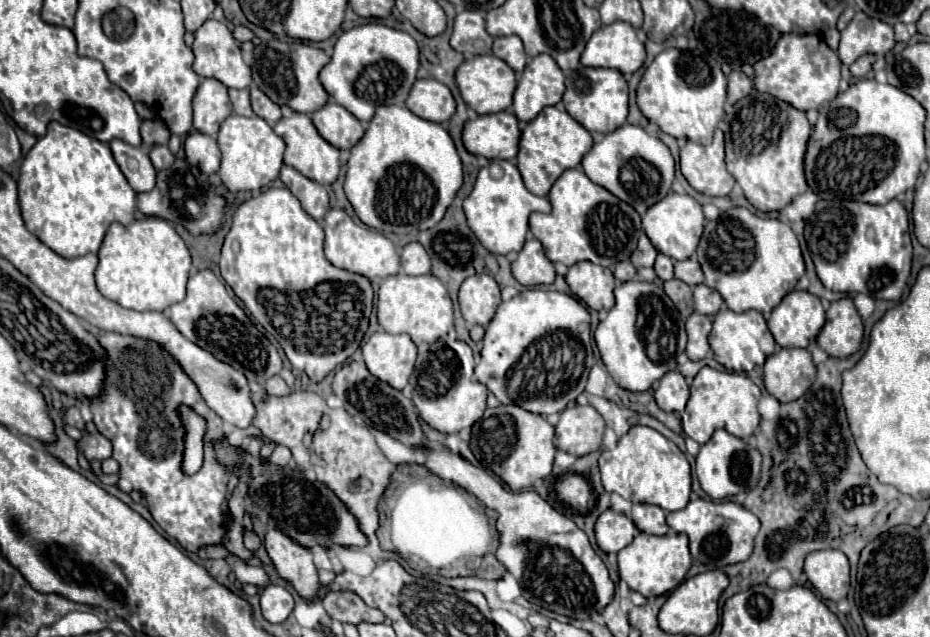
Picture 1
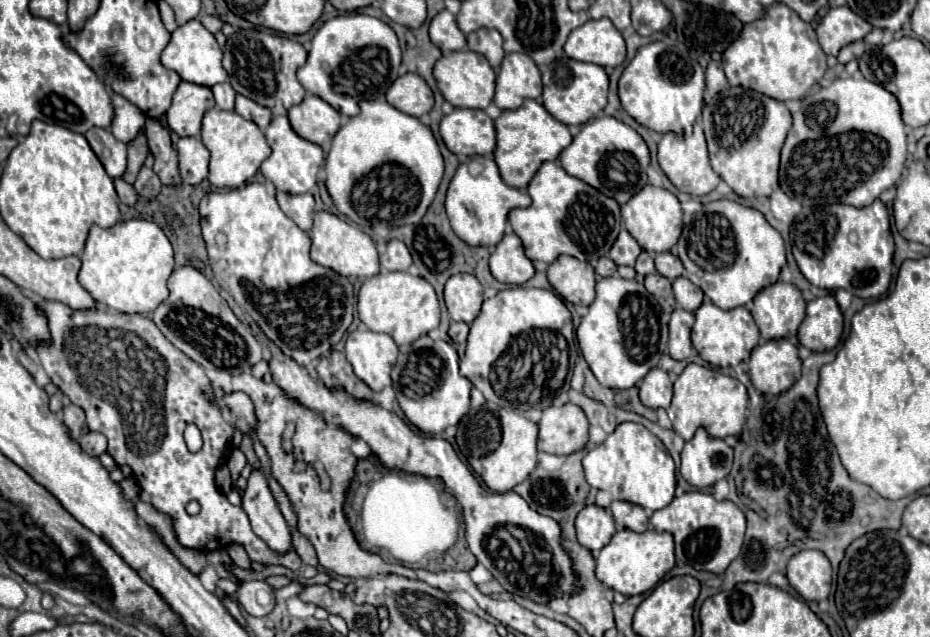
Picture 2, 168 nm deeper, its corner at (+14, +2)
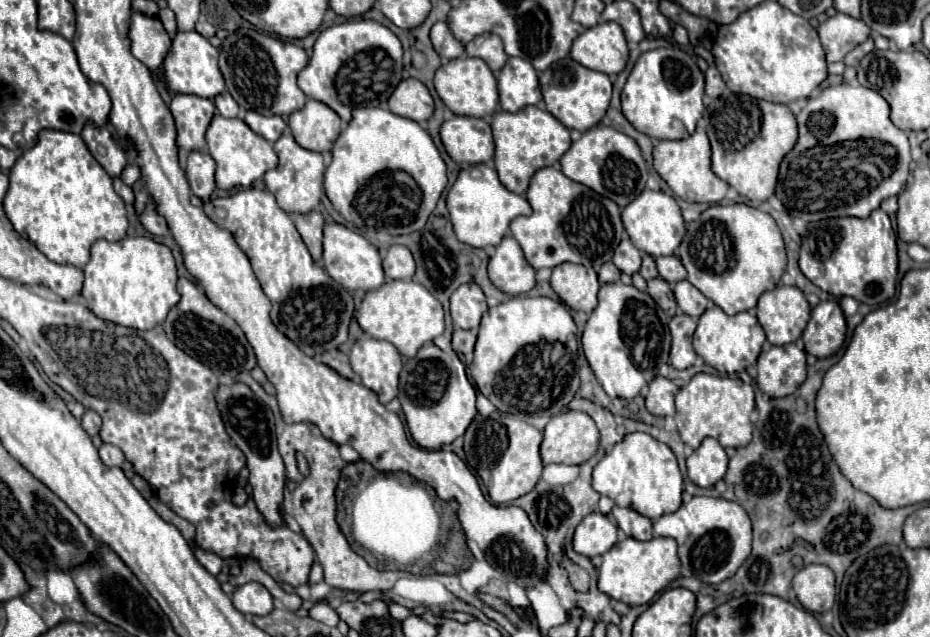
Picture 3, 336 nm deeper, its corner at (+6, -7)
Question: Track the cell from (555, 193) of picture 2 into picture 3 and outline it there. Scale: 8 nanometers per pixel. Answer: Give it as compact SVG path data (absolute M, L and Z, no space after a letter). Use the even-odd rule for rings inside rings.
M544 167L532 175L526 199L532 207L532 215L516 217L510 223L510 233L534 269L556 267L570 261L598 271L600 265L612 259L624 233L620 209L612 199L598 195L586 185L574 183L556 167Z

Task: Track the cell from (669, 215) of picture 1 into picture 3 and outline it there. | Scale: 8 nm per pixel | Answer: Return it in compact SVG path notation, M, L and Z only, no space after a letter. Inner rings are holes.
M644 189L644 193L640 193L640 197L636 197L636 201L630 201L622 209L622 223L624 223L626 233L630 235L632 245L636 245L636 249L640 249L652 257L672 255L678 249L678 245L686 233L686 225L684 225L680 207L674 201L674 197L670 197L662 191L650 191L650 189Z

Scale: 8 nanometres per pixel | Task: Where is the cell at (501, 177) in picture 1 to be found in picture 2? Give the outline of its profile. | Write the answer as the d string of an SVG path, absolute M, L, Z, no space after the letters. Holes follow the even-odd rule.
M478 156L478 162L482 165L479 166L477 173L476 168L471 170L467 164L458 166L458 170L448 186L446 212L448 212L450 224L452 224L452 230L456 232L456 236L460 236L470 246L490 248L502 240L504 228L508 222L508 212L516 206L530 206L532 200L524 190L516 190L516 188L510 188L508 184L504 184L493 156L492 158Z

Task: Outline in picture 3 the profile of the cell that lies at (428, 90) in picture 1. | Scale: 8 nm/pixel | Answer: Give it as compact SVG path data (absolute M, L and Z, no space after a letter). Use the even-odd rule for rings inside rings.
M404 79L400 85L392 91L392 97L388 99L388 107L392 113L412 119L412 121L426 121L430 119L434 111L434 101L430 91L416 79Z

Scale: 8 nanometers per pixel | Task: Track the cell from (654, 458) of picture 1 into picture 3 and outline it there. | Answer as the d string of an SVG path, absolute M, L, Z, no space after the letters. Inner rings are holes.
M628 433L614 449L594 467L592 487L608 495L618 507L630 507L648 519L674 513L682 505L682 473L674 453L648 433Z

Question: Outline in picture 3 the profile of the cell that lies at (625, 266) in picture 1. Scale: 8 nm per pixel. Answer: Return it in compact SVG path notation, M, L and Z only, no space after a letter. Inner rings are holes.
M612 261L604 263L604 265L600 267L600 271L598 271L598 281L600 281L600 285L620 281L620 269L616 269L616 265L614 265Z

